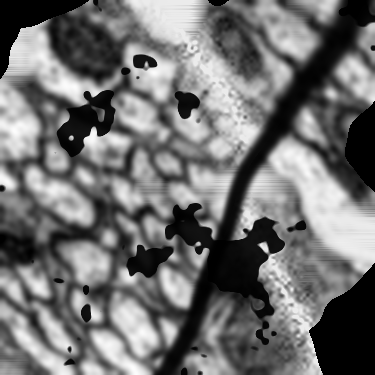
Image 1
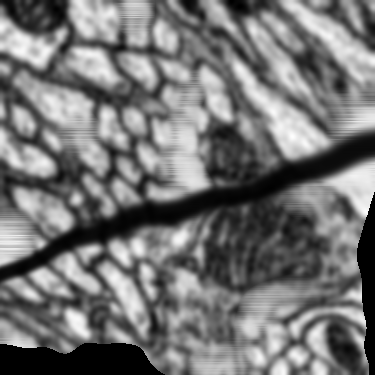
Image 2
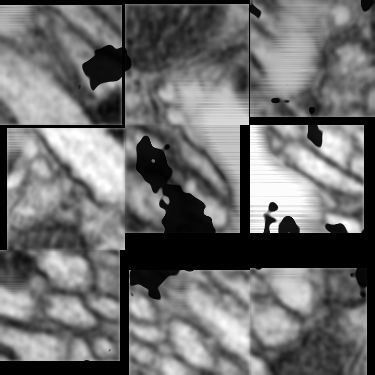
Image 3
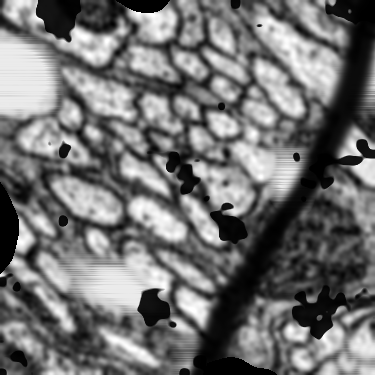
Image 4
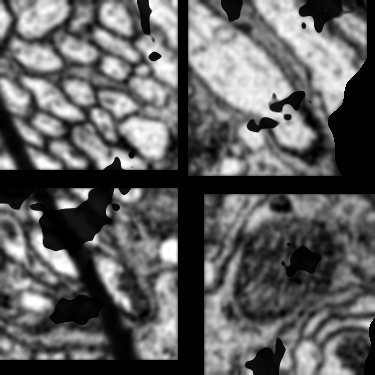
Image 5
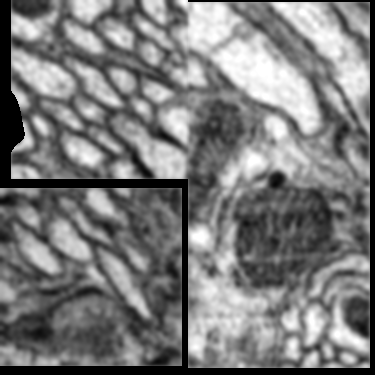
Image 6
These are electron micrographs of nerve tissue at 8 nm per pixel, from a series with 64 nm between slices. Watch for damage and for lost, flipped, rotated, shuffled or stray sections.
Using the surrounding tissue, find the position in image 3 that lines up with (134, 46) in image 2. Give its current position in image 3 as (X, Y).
(107, 293)

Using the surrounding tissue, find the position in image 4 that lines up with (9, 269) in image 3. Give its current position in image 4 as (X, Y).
(100, 16)

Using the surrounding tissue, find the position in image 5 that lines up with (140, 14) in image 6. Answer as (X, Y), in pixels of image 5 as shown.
(95, 24)

